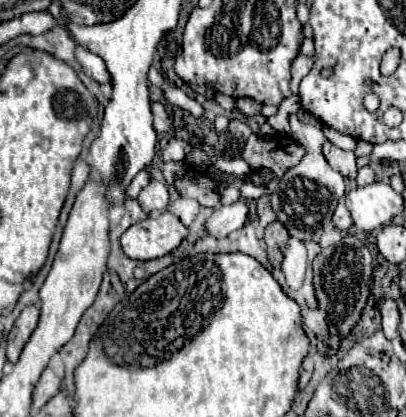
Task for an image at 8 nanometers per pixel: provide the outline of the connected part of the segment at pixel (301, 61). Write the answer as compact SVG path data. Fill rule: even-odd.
M298 55L296 57L296 61L292 63L292 69L290 69L290 73L292 73L290 89L292 89L292 93L298 93L298 85L300 85L300 81L302 81L302 77L306 77L306 75L310 73L310 69L312 69L313 65L314 60L312 57L306 55Z

